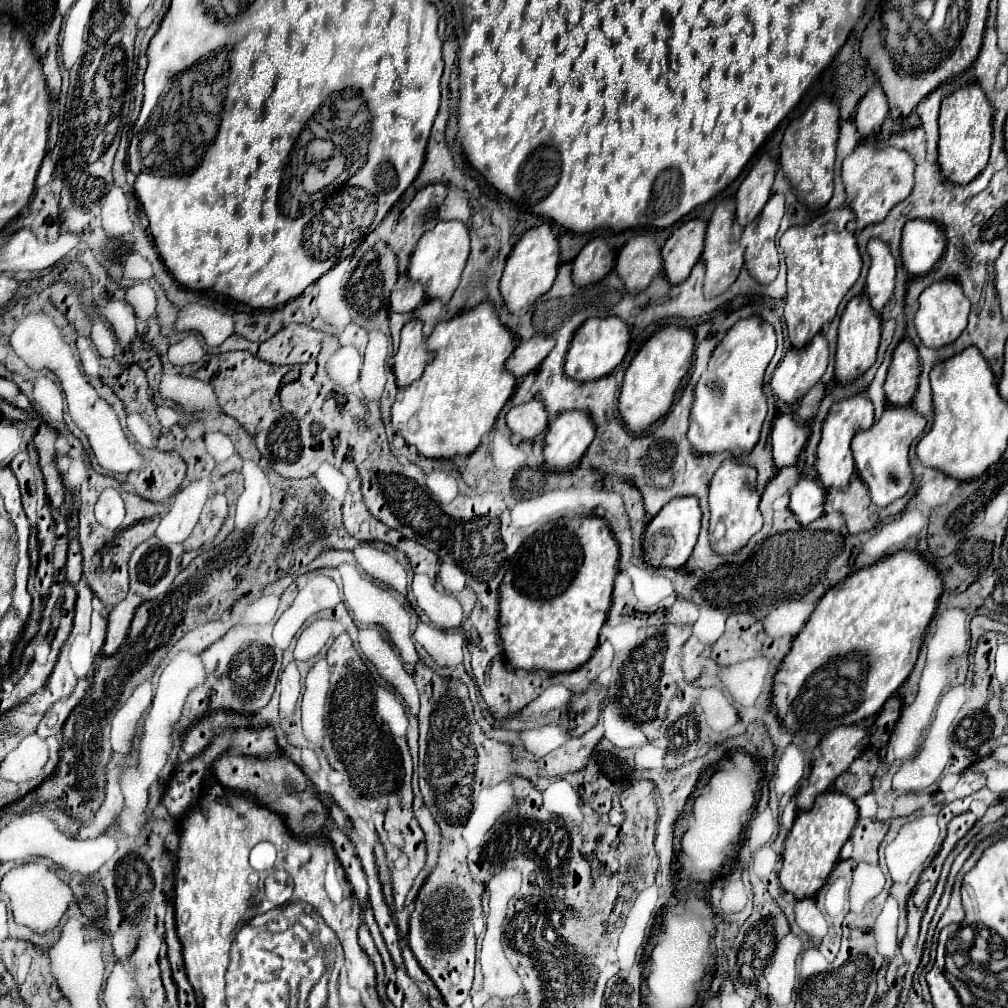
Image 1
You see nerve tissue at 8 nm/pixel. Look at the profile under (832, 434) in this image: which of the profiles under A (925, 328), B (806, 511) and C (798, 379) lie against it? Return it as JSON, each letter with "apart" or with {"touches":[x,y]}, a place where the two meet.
{"A":"apart","B":{"touches":[821,483]},"C":"apart"}

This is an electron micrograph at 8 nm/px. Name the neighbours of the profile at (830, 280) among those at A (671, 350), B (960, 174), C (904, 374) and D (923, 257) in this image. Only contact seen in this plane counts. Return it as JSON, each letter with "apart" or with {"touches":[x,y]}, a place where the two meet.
{"A":"apart","B":"apart","C":"apart","D":"apart"}

